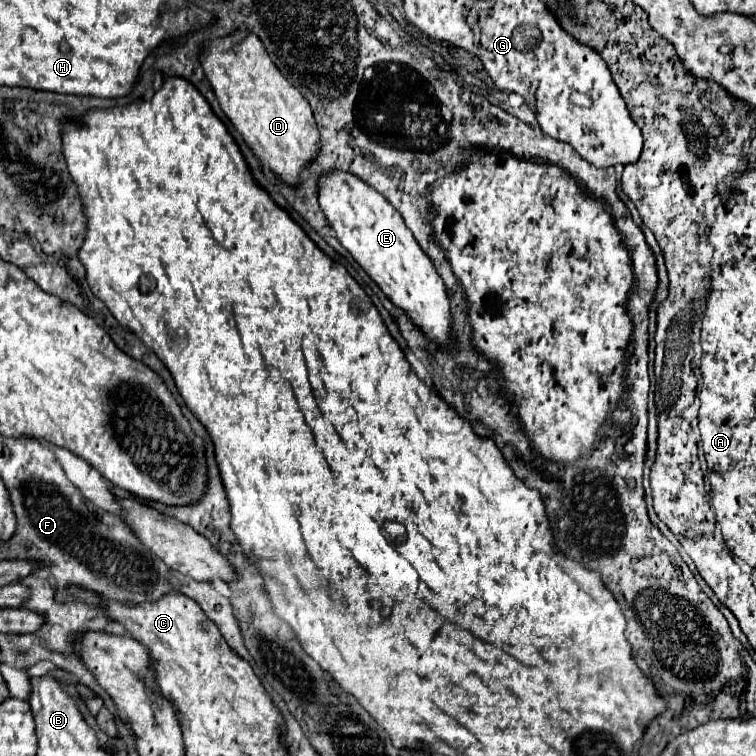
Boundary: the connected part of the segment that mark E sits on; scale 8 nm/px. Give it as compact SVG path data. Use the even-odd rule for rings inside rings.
M329 171L325 175L319 175L317 181L317 193L319 193L319 205L329 221L329 225L335 229L339 243L353 255L353 259L367 271L367 275L381 287L381 291L401 309L407 311L411 321L423 329L427 337L431 337L437 343L451 343L451 317L449 317L449 297L445 291L445 285L435 271L431 259L421 251L419 243L415 241L413 233L407 229L401 213L375 189L371 189L365 181L355 177L349 171Z

